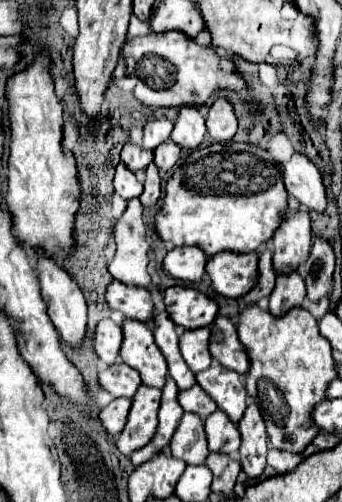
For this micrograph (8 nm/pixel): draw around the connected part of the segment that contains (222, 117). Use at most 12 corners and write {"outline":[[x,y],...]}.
{"outline":[[218,98],[208,112],[208,134],[220,144],[236,134],[228,100]]}

